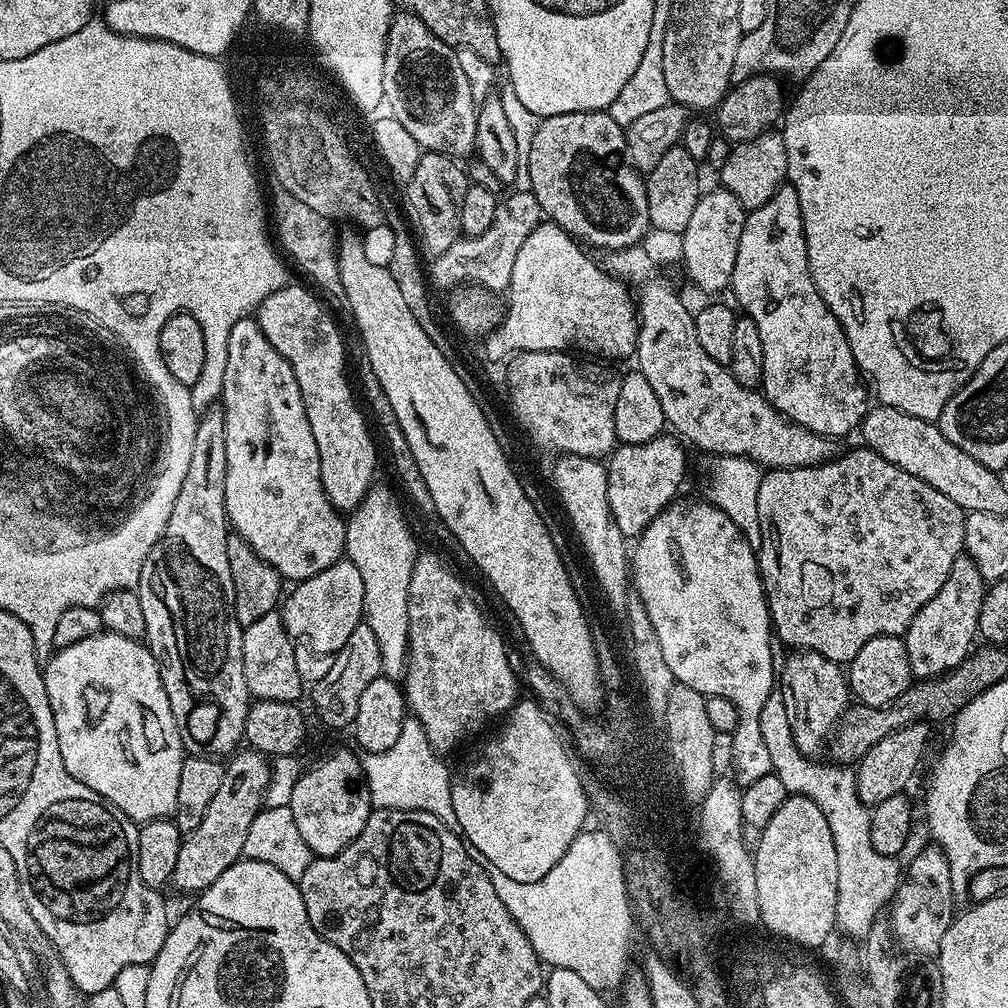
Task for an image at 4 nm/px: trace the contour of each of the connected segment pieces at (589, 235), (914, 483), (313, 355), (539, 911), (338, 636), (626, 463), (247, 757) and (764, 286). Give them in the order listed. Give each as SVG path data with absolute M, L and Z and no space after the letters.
M608 110L567 112L543 117L534 134L528 160L531 192L538 198L541 213L551 223L585 245L593 244L596 248L604 248L603 250L639 245L643 241L640 239L650 232L650 210L646 202L645 177L632 166L632 161L626 155L627 150L625 129L611 117Z
M859 447L853 452L846 453L845 456L844 453L837 455L836 459L826 460L818 466L773 468L765 471L762 486L758 486L758 522L762 534L762 542L758 549L758 563L760 565L760 581L764 583L764 597L768 600L768 615L772 618L774 636L789 649L817 652L841 666L847 665L848 661L854 658L854 654L858 654L858 650L862 650L862 646L866 646L866 642L870 642L870 638L878 638L879 636L903 637L910 622L914 622L914 614L918 614L918 610L922 610L922 606L926 606L926 602L930 602L930 598L934 598L934 594L938 594L938 590L942 590L942 582L946 582L946 574L950 574L950 566L954 566L954 558L958 558L964 552L964 518L966 513L963 508L958 506L958 502L950 502L950 498L946 494L942 494L942 490L934 490L934 486L922 482L922 478L918 478L914 474L906 474L906 470L894 466L894 462L886 462L886 458L879 456L873 448Z
M289 282L283 288L274 290L264 299L260 307L255 309L254 319L262 334L290 362L290 370L294 370L294 378L298 378L298 390L302 394L302 406L306 406L306 418L310 422L310 430L314 434L314 442L318 446L318 470L322 476L322 490L326 490L326 498L341 514L350 514L362 502L362 498L373 487L372 475L376 472L376 444L368 433L368 424L352 397L352 388L348 385L348 372L344 369L344 340L332 321L332 316L320 305L320 300L311 292L311 287L303 288L300 284Z
M581 831L574 842L570 842L566 854L558 858L554 870L550 870L546 878L538 878L538 882L514 882L514 878L502 874L498 866L488 863L486 854L482 854L478 846L468 844L468 853L478 866L486 870L486 874L490 874L490 882L494 882L494 891L498 893L498 898L502 898L502 906L506 906L518 926L522 926L526 938L530 938L530 946L534 946L545 965L574 970L574 974L597 990L610 987L616 980L616 972L624 974L629 971L628 955L632 952L634 923L623 882L622 852L608 834Z
M346 558L334 562L322 574L314 574L314 578L306 578L295 585L292 593L285 595L280 617L284 620L284 629L289 636L299 638L308 636L308 644L320 652L335 654L346 646L346 638L354 634L354 630L364 618L364 587L362 574L358 574L358 566Z
M661 434L654 437L650 442L638 442L637 444L620 444L607 457L606 467L608 469L608 485L606 494L610 502L610 514L614 522L618 522L618 530L622 530L625 538L638 538L658 518L662 509L668 507L677 499L676 491L684 480L684 467L688 460L684 457L685 445L675 435Z
M255 750L237 751L224 764L222 786L218 786L198 830L187 833L180 841L178 862L171 879L173 885L177 884L184 892L199 894L218 882L226 869L243 857L246 830L262 811L271 768L269 757Z
M781 184L766 206L758 206L748 212L746 226L742 226L742 242L738 242L738 258L734 262L730 292L736 295L737 302L744 307L743 315L754 320L759 337L762 338L764 397L786 419L794 421L798 426L806 426L806 430L814 430L833 438L841 438L847 432L855 433L868 413L870 392L862 379L860 367L854 362L850 342L838 318L834 318L822 294L818 294L814 286L806 254L798 194L792 184Z

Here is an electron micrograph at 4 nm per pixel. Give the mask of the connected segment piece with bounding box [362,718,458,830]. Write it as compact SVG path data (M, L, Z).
M414 718L405 719L398 742L385 752L365 753L362 758L364 780L368 783L373 809L422 810L434 814L446 827L458 829L458 818L454 814L452 801L453 773L448 773L445 760L430 746L426 730Z

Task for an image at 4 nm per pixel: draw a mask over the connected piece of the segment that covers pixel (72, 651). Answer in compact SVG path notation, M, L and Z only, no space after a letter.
M102 630L96 636L82 638L82 642L74 642L74 646L55 649L43 665L42 671L46 694L50 698L50 710L54 714L54 726L58 734L58 750L62 754L64 769L74 778L78 778L78 782L82 782L82 786L90 786L90 790L94 790L94 794L102 794L104 800L109 800L111 804L118 806L118 810L122 810L122 814L135 820L137 825L146 824L149 820L162 820L171 817L176 811L178 777L182 775L182 762L186 753L174 718L174 710L170 710L170 698L166 698L166 690L162 686L158 662L147 643Z

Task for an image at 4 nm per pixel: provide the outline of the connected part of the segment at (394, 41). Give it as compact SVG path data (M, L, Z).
M400 10L395 13L388 27L388 37L384 41L384 65L382 66L382 90L384 91L383 103L388 104L387 111L402 124L403 129L414 138L415 142L420 144L424 152L442 152L446 156L453 158L468 158L475 153L476 135L478 134L478 122L476 121L476 110L478 107L477 97L474 95L472 84L466 78L466 74L462 70L462 62L458 62L456 57L456 49L451 48L446 42L442 42L442 38L438 38L438 34L434 34L430 30L430 26L426 26L426 22L422 22L422 18L418 18L414 13L407 10Z

